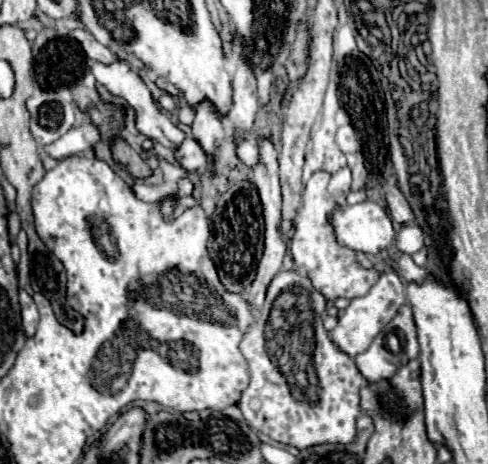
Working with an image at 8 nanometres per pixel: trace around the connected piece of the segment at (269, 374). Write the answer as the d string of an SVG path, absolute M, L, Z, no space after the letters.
M262 308L254 311L256 324L248 328L248 332L242 338L240 350L244 358L250 364L250 386L242 392L242 400L238 402L238 408L242 410L246 422L266 436L270 436L276 442L290 444L296 448L310 448L316 444L350 444L356 438L356 418L362 412L360 408L360 388L362 388L362 374L356 368L354 360L348 354L342 354L338 346L330 340L324 326L316 322L314 328L314 352L312 352L312 364L318 378L318 400L316 402L302 402L296 400L290 394L290 386L286 378L282 376L280 368L272 362L272 358L266 352L266 338L264 338L264 326L268 316L260 316Z

